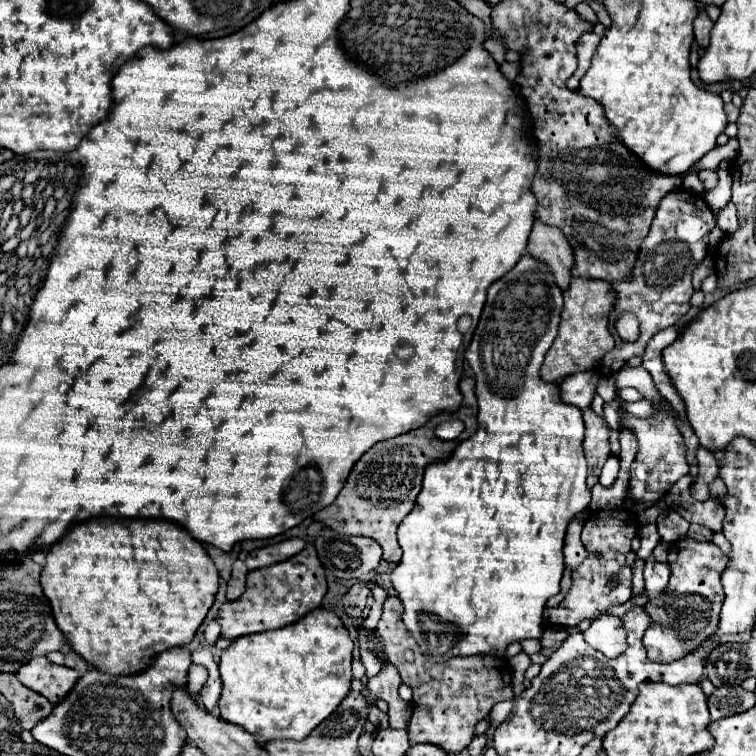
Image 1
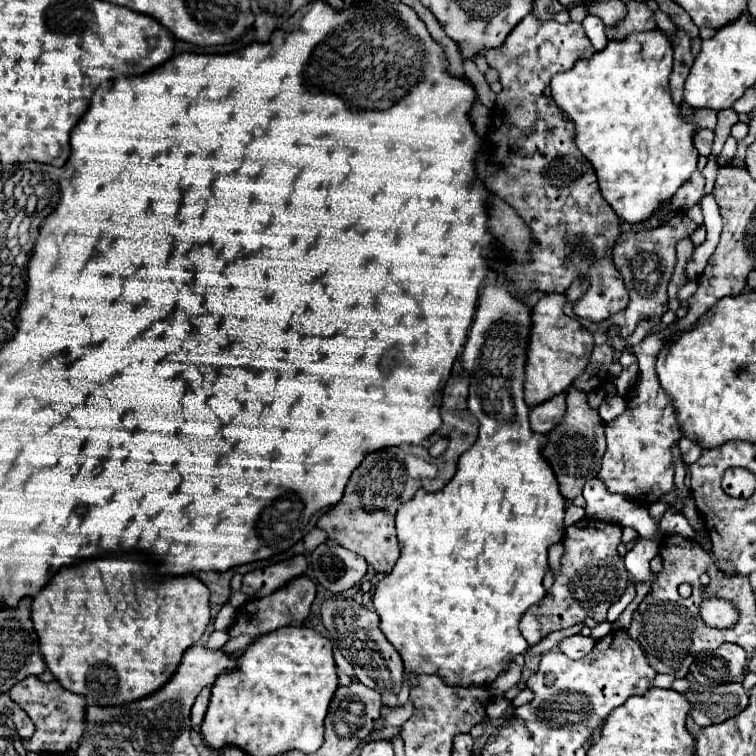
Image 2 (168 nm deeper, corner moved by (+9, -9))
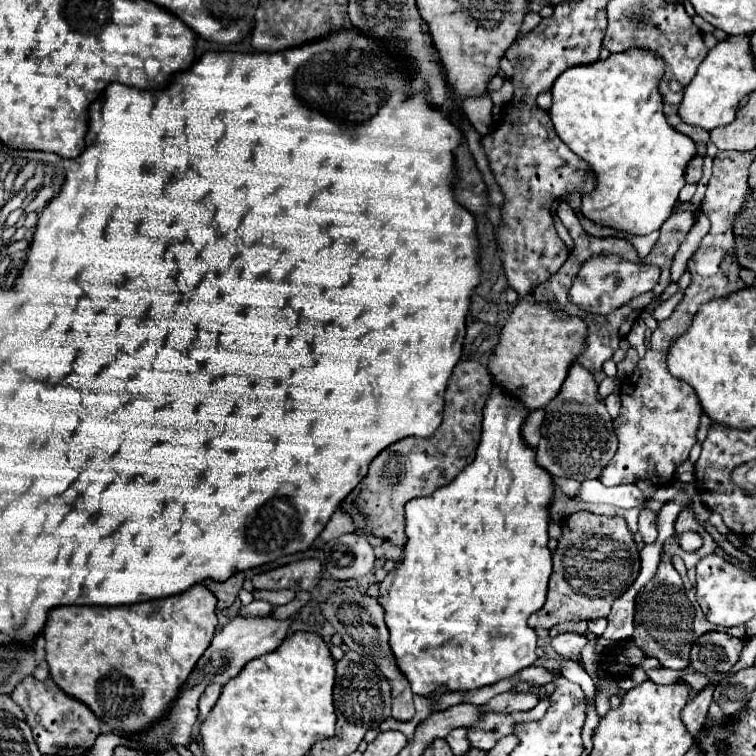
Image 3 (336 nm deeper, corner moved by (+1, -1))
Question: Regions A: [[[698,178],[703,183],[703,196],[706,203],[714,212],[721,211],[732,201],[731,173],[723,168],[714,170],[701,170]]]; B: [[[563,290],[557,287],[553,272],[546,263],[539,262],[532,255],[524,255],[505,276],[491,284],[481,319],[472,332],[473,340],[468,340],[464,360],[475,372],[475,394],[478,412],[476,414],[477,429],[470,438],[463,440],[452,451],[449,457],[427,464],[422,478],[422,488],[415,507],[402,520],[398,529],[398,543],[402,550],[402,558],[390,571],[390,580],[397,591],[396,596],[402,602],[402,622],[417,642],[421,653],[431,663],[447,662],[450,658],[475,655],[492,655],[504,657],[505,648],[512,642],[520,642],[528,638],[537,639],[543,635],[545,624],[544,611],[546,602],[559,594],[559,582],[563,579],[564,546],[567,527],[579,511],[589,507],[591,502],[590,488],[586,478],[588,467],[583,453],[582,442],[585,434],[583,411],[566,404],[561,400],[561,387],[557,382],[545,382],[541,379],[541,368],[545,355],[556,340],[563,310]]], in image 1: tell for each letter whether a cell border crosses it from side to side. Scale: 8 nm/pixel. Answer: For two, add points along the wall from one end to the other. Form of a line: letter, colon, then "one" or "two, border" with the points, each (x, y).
A: two, border (716, 171), (716, 186), (703, 190)
B: one

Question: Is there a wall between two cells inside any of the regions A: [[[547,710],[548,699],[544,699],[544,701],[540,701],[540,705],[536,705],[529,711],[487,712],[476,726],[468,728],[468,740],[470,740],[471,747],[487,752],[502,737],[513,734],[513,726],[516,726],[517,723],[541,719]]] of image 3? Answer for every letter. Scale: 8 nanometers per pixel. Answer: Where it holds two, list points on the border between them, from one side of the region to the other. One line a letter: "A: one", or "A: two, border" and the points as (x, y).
A: one

